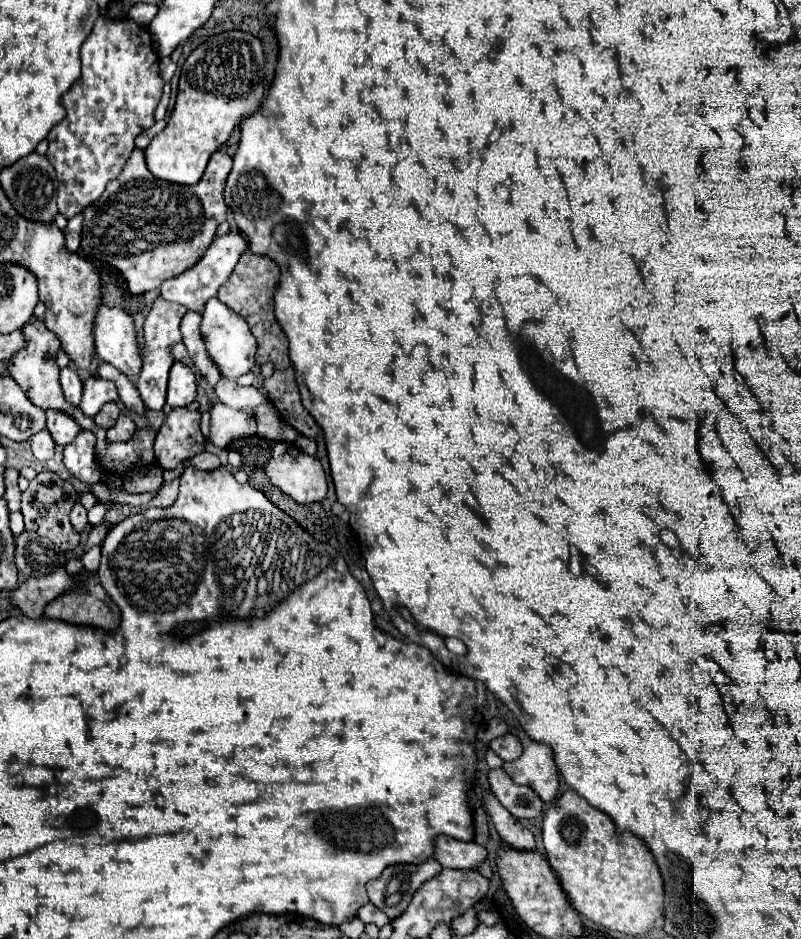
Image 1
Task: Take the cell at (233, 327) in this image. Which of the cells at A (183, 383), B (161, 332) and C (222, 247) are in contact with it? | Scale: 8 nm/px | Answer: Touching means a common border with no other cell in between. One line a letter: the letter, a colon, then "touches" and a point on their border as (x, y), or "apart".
A: apart
B: apart
C: touches (206, 303)

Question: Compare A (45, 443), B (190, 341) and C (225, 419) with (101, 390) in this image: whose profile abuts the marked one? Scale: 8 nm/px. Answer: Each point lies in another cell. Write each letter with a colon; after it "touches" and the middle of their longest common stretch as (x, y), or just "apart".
A: apart
B: apart
C: apart

